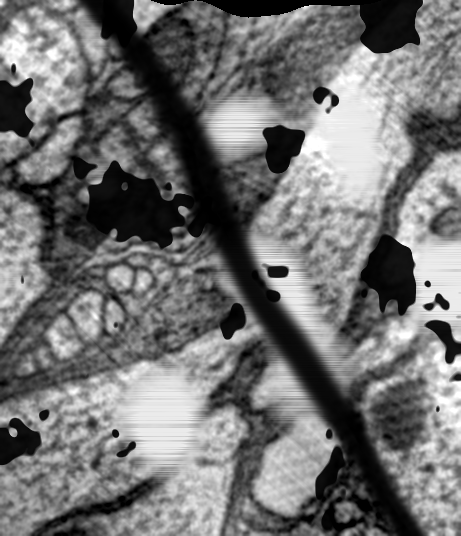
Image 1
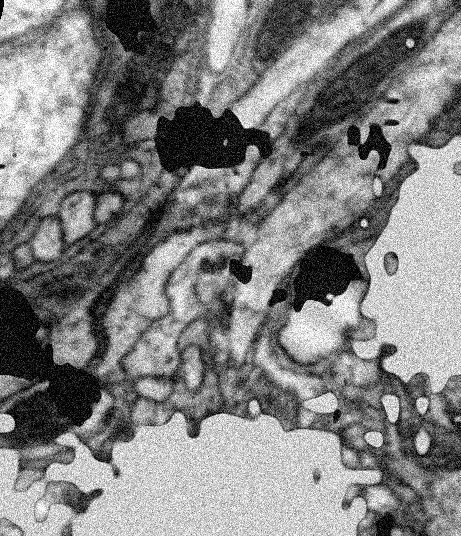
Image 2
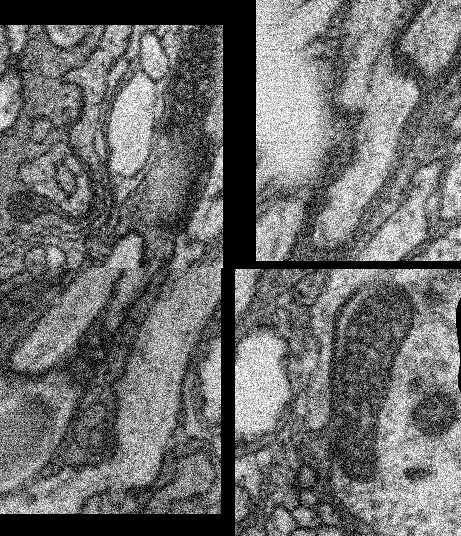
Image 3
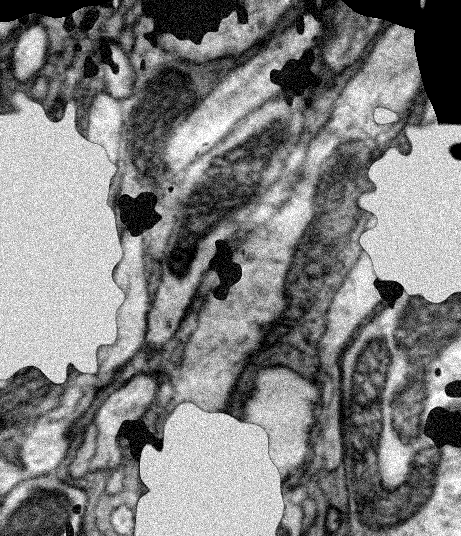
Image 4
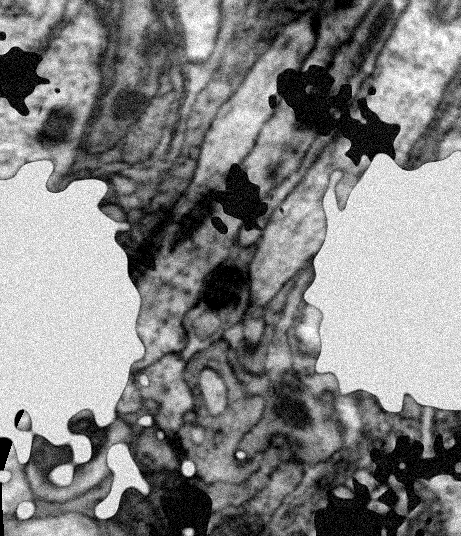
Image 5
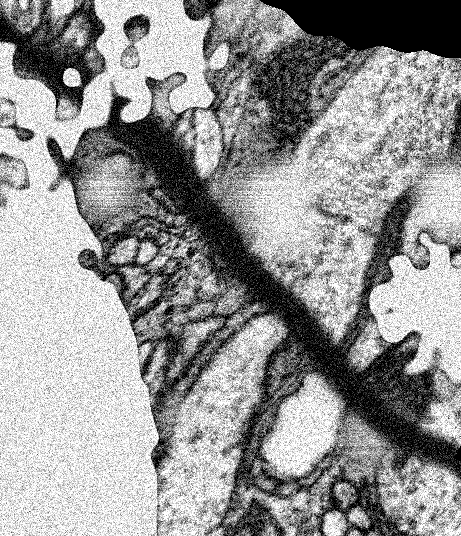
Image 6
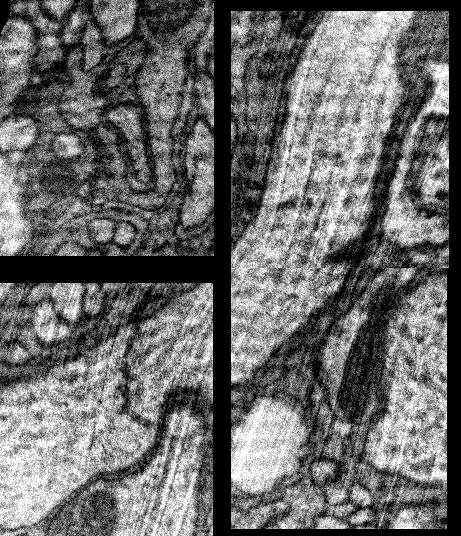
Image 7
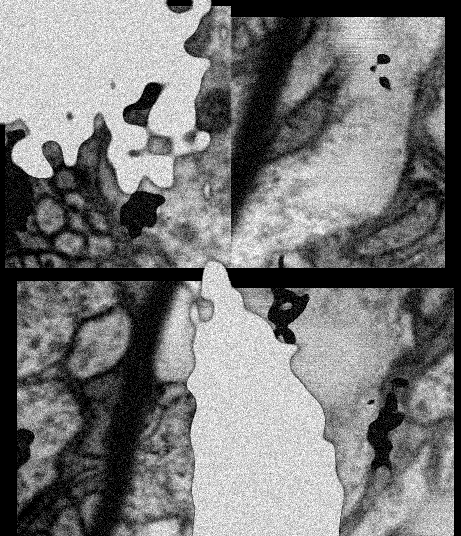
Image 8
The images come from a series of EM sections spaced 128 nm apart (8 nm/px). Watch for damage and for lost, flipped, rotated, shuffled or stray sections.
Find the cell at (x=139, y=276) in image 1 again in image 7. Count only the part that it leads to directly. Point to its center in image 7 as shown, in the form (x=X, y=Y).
(x=125, y=234)

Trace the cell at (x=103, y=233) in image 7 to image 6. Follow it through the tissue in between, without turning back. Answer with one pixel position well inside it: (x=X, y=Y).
(x=124, y=251)

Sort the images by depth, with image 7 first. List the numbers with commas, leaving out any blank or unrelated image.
7, 1, 6, 8, 3, 4, 2, 5

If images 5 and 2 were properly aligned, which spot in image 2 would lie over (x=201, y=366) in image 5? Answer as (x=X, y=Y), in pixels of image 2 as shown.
(x=190, y=338)

